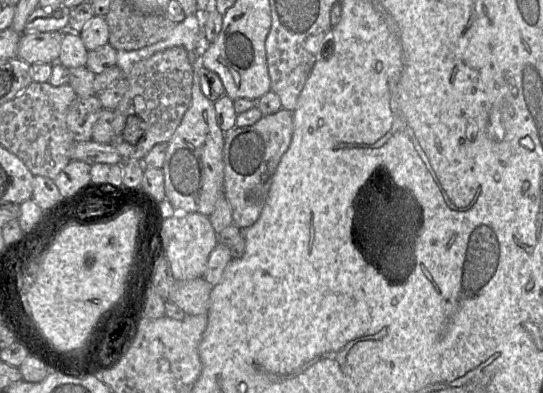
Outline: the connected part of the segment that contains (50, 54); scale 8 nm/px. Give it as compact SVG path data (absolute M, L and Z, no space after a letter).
M64 31L23 33L18 43L17 57L29 64L58 61Z

